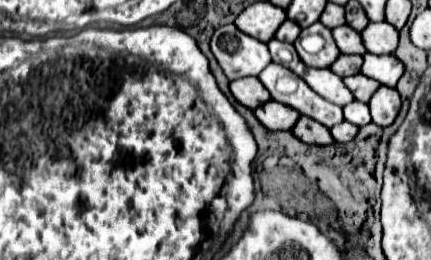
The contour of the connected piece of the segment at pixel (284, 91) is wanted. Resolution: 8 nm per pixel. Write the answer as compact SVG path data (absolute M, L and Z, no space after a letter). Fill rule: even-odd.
M272 62L260 72L258 78L272 94L272 100L286 104L328 128L344 120L340 106L322 100L310 86L306 86L306 82L302 82L302 78L298 78L286 66L278 66L276 62Z

